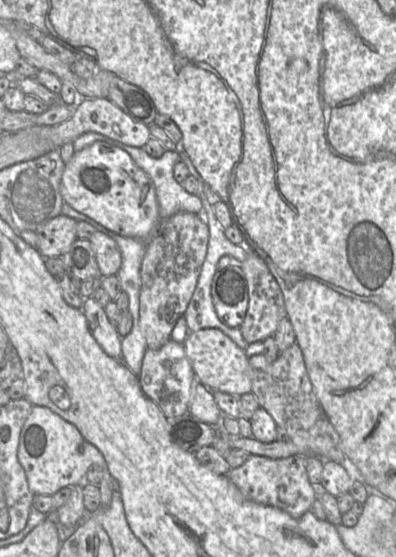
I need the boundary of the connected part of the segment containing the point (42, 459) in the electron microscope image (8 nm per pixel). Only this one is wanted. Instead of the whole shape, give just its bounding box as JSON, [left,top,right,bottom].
[17,405,113,508]

